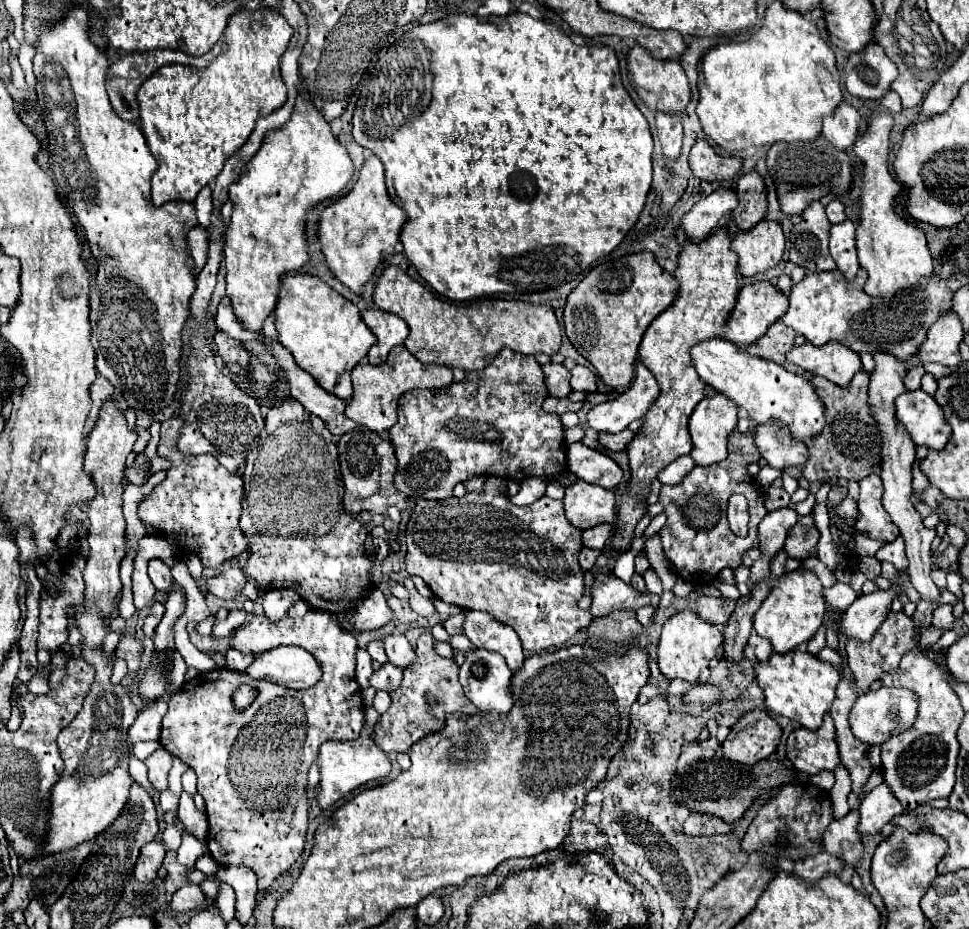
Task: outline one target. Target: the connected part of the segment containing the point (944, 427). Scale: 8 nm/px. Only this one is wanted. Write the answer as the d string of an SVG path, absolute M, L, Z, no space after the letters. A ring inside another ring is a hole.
M923 390L905 392L895 400L897 420L909 430L917 446L929 446L933 450L943 450L951 438L949 424L943 416L941 406L933 396Z

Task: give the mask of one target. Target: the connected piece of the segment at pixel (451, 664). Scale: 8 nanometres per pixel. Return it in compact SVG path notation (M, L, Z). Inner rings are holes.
M421 636L417 640L417 662L403 672L403 684L401 688L391 692L391 708L379 716L371 740L383 750L383 752L407 752L415 742L421 738L441 730L445 726L445 720L453 712L461 714L481 714L473 702L463 694L463 688L457 680L459 666L455 660L441 658L433 652L433 636Z

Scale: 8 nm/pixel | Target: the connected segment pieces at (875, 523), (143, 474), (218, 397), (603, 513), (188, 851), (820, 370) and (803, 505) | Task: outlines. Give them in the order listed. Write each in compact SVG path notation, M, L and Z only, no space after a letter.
M869 474L859 482L861 496L859 496L859 512L861 516L855 522L855 528L865 536L881 542L893 542L899 534L899 528L893 524L891 516L885 512L881 504L883 484L877 474Z
M137 454L137 460L125 470L125 478L129 484L141 486L147 482L147 478L151 476L151 470L145 468L145 464L149 464L149 458L145 454Z
M193 336L191 350L193 352L191 352L191 356L187 360L187 368L189 368L187 380L189 380L189 386L183 390L183 404L181 404L181 416L185 418L185 426L181 428L179 448L185 454L203 454L203 452L209 452L227 470L239 470L241 464L245 462L247 454L257 446L257 436L263 430L263 416L261 416L259 402L255 400L255 396L243 392L231 378L225 376L223 360L213 350L213 344L205 342L203 336Z
M581 479L575 480L564 490L565 514L573 526L585 530L597 524L615 524L613 490L585 484Z
M181 832L181 834L183 834L183 842L181 842L179 850L177 850L177 860L179 860L183 866L193 868L195 860L197 860L203 852L207 852L207 846L203 846L203 842L199 842L199 840L195 840L195 838L189 838L187 832Z
M835 340L823 344L821 348L805 342L787 352L787 360L799 366L803 372L831 380L837 386L847 386L851 378L861 370L859 354L851 352L847 346Z
M809 494L803 502L799 502L799 504L791 504L791 508L799 514L799 516L805 516L805 514L809 514L811 510L813 510L813 506L815 506L815 494Z

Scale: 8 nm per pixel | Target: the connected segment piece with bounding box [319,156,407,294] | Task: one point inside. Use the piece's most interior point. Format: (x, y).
(356, 232)

